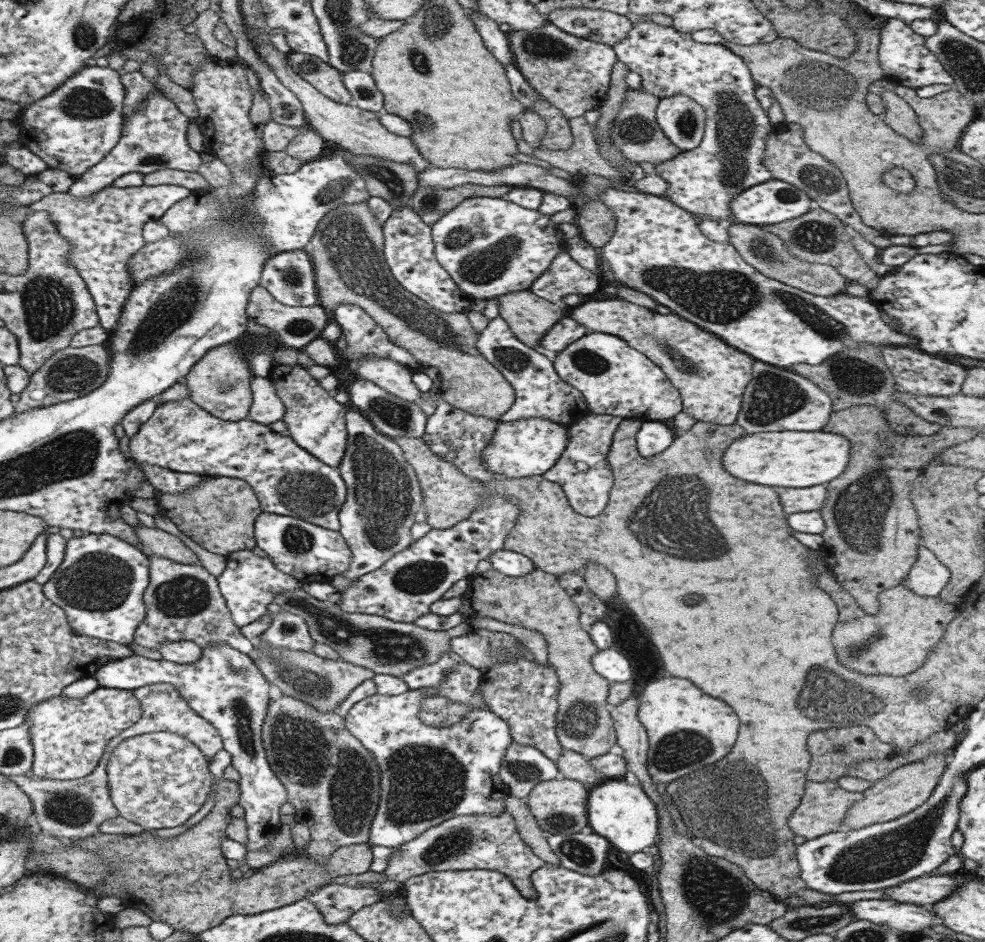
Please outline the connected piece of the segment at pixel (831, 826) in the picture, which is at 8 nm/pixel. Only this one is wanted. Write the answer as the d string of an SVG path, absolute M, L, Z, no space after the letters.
M808 781L805 791L800 799L799 806L792 811L789 818L790 833L806 840L817 838L824 834L843 830L842 820L846 818L848 808L854 806L854 802L860 800L863 793L853 793L844 790L836 781Z

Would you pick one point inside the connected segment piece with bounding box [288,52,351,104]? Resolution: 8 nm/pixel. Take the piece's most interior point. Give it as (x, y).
(325, 78)

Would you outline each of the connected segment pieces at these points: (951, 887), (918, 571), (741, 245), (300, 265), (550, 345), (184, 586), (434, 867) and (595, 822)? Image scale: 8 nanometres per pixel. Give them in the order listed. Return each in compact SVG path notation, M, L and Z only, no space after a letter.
M956 875L951 876L930 876L914 878L910 882L902 882L900 886L892 886L885 890L885 898L892 899L898 902L906 904L918 904L930 906L934 903L940 902L943 898L946 898L949 894L952 894L957 888L960 888L960 884L966 879L960 879Z
M922 543L917 547L918 558L901 584L908 586L918 596L938 597L950 580L949 568L946 568Z
M732 223L729 227L729 242L736 247L740 256L759 270L764 276L783 282L788 286L815 294L821 297L829 297L841 292L847 292L848 280L842 276L832 265L821 265L806 262L792 256L783 245L782 239L770 231L762 230L761 226L744 223Z
M303 249L272 255L264 265L259 284L283 305L321 304L311 257Z
M562 317L554 328L546 331L546 336L540 342L540 350L550 356L556 355L589 333L586 327L578 325L573 318Z
M149 554L149 585L143 592L146 616L136 629L136 644L158 648L162 643L191 640L197 649L226 643L248 654L254 650L253 640L246 638L240 627L233 623L232 613L219 591L217 577L212 576L200 564L189 565L166 557Z
M506 811L498 816L474 814L474 816L456 816L426 830L414 841L406 843L396 850L389 859L386 871L382 873L387 881L404 883L410 878L430 872L448 870L494 870L509 878L527 899L536 897L529 877L545 862L534 855L530 846L520 838L514 818Z
M606 778L589 788L588 824L593 833L606 838L619 851L636 854L652 852L660 838L660 818L653 800L641 786L626 783L624 778Z

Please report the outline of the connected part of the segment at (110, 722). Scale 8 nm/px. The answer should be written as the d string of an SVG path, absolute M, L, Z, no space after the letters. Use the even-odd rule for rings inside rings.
M98 687L84 698L59 694L33 706L24 723L30 723L33 744L32 772L48 779L74 781L88 776L100 762L106 746L140 720L142 705L133 690Z

